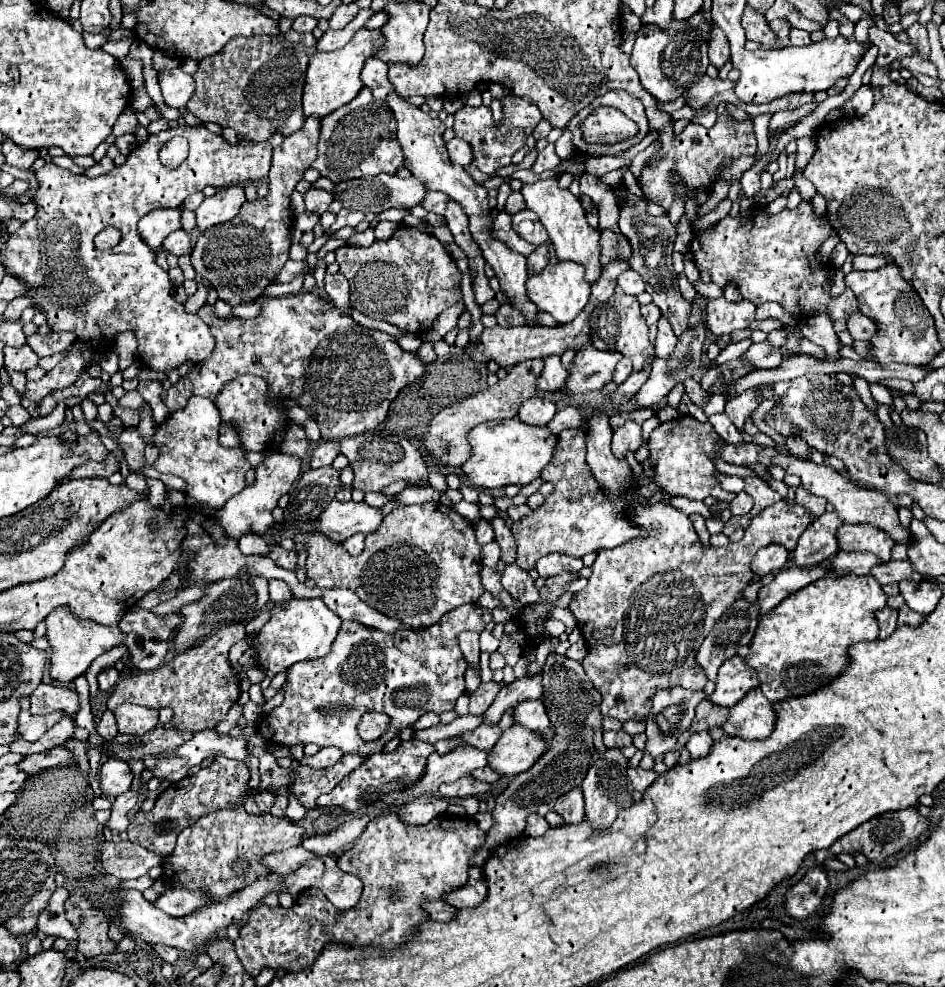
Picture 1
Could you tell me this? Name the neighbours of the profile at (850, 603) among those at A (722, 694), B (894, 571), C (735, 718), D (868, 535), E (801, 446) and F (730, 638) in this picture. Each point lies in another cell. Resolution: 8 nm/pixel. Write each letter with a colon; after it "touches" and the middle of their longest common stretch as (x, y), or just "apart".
A: touches (752, 671)
B: touches (875, 578)
C: touches (764, 695)
D: apart
E: apart
F: touches (755, 629)

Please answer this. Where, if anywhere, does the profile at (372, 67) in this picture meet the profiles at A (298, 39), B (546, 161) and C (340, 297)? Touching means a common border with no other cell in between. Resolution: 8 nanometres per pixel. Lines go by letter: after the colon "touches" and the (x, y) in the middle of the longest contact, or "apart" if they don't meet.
A: apart
B: apart
C: apart

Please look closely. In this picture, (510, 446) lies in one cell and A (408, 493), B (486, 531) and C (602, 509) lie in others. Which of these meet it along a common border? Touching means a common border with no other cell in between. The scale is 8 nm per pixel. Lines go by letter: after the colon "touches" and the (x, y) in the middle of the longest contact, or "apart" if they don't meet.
A: apart
B: apart
C: touches (551, 456)

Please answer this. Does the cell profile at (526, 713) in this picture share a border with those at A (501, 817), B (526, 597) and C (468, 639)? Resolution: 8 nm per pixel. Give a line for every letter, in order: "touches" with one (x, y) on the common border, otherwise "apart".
A: touches (546, 710)
B: apart
C: apart

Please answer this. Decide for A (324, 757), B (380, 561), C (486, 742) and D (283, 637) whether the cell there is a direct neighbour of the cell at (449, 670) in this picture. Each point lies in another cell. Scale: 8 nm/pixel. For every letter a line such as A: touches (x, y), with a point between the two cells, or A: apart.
A: touches (335, 746)
B: touches (445, 613)
C: apart
D: touches (320, 656)

